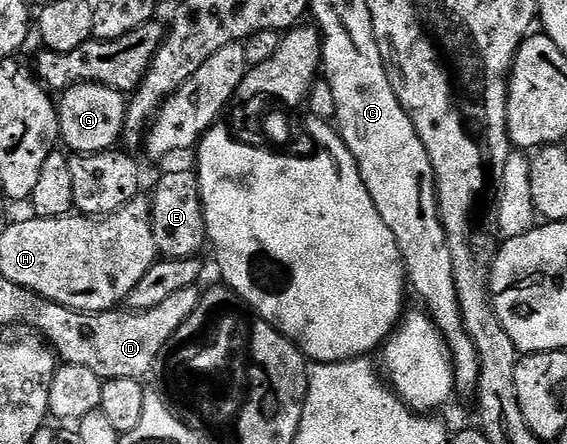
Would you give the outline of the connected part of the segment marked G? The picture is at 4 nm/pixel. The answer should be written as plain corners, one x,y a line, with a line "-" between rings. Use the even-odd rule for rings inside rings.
81,83
67,88
56,104
61,143
74,154
111,151
126,129
127,103
127,97
112,86

